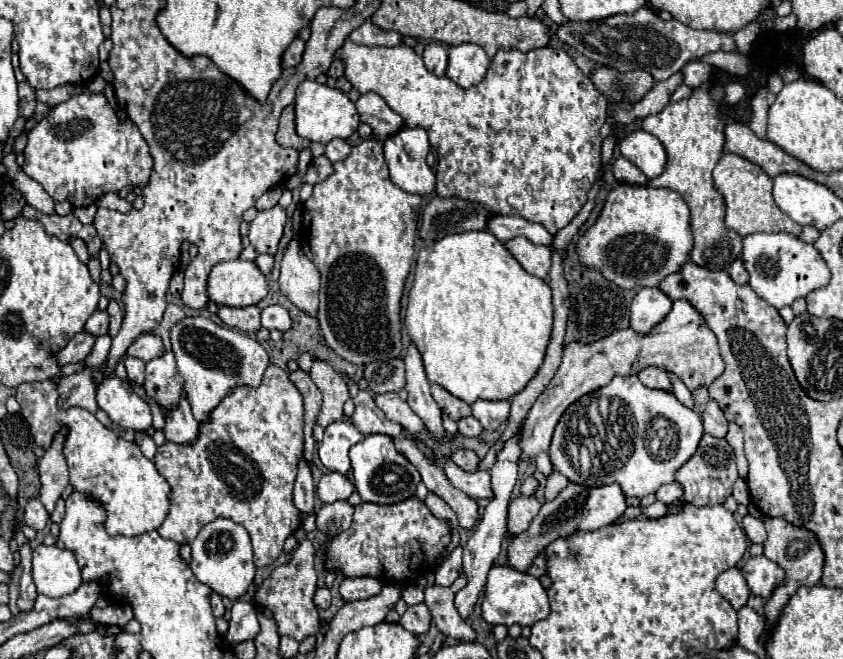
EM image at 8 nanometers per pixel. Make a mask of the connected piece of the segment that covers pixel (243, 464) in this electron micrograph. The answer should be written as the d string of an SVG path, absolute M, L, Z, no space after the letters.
M270 364L264 380L258 388L240 386L226 396L210 416L208 424L200 424L196 444L180 446L166 442L158 446L156 470L170 484L170 512L164 524L158 528L162 538L178 544L190 544L202 526L216 518L230 518L242 524L252 540L254 564L270 566L280 554L284 540L302 526L302 514L292 500L292 488L296 480L296 464L302 454L302 428L304 428L304 406L302 394L290 382L288 372Z

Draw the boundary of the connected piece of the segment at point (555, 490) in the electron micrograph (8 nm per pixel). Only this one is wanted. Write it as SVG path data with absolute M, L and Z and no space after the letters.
M552 468L552 474L548 476L546 480L546 500L554 500L562 488L566 488L568 484L568 478L562 476L556 468Z

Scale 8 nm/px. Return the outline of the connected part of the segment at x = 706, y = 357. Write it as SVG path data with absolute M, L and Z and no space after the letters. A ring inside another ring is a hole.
M676 300L670 314L648 334L638 334L632 328L624 328L590 344L570 342L564 346L560 368L524 420L524 440L520 440L522 458L534 458L538 452L550 448L554 428L572 402L606 386L614 376L632 376L646 366L656 366L676 374L692 392L698 388L708 388L724 372L718 340L706 326L702 314L688 300Z

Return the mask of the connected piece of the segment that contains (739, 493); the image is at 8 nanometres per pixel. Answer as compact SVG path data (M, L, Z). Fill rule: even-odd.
M738 478L738 480L736 480L732 496L734 496L734 500L736 500L738 504L746 504L746 506L750 504L750 494L748 494L748 488L746 488L746 482L744 482L742 478Z

